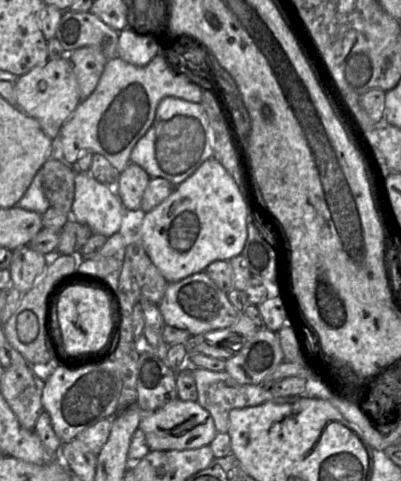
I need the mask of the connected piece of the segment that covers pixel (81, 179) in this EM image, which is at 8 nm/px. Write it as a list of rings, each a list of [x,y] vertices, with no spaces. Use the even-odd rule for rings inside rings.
[[[77,172],[71,218],[107,238],[127,222],[127,210],[113,186],[105,185],[89,172]]]

